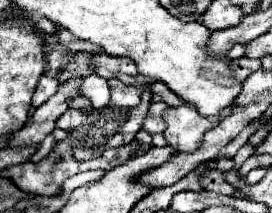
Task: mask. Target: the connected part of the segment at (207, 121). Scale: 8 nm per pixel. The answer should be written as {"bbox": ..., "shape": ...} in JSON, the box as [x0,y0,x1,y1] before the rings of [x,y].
{"bbox":[164,103,218,151],"shape":[[[190,103],[168,107],[168,111],[164,111],[164,121],[164,137],[168,145],[176,147],[178,151],[194,151],[196,147],[200,147],[202,135],[218,123],[214,117],[202,117]]]}

